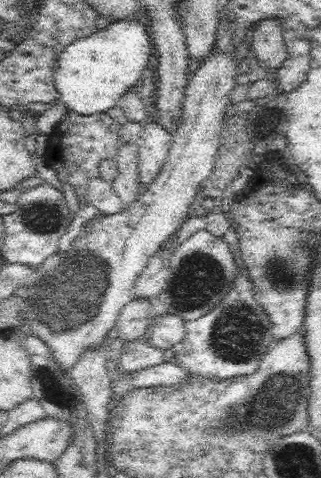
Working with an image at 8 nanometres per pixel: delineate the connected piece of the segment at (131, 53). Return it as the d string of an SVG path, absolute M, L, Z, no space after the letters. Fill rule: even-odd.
M137 17L133 20L117 20L110 23L107 28L99 29L95 34L72 42L59 53L54 66L53 82L59 94L59 101L63 102L69 111L84 116L105 113L110 108L116 107L119 98L122 98L127 90L140 86L143 70L153 53L151 33Z

